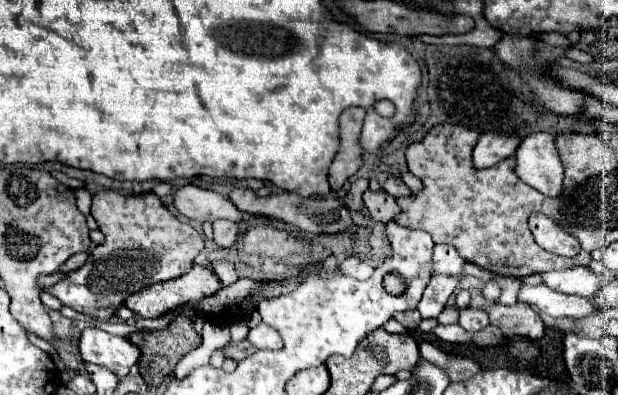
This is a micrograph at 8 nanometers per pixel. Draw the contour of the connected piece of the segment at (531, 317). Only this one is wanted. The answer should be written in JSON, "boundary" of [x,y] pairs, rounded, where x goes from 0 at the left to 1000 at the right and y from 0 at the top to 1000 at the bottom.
{"boundary":[[[801,765],[782,785],[788,790],[794,825],[804,825],[817,851],[850,851],[869,861],[882,846],[872,790],[866,790],[856,770],[837,765],[830,775],[814,775]]]}

